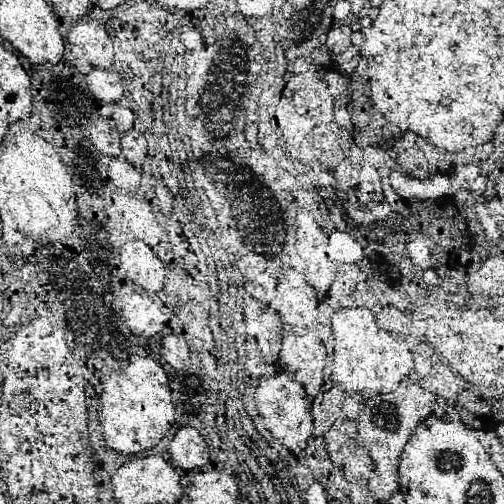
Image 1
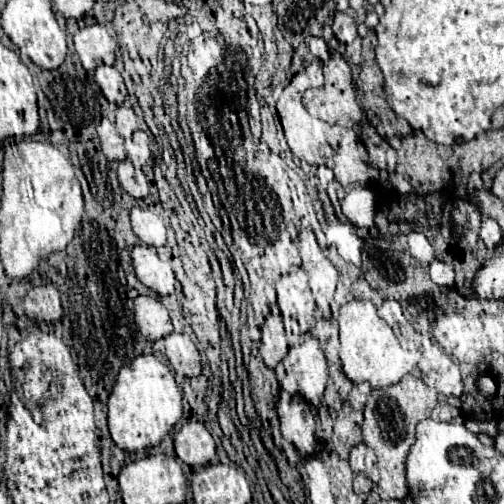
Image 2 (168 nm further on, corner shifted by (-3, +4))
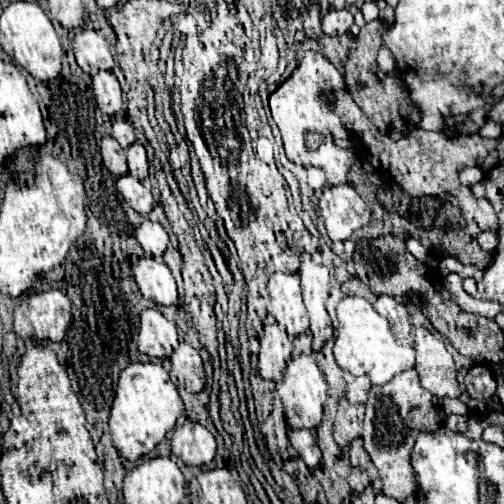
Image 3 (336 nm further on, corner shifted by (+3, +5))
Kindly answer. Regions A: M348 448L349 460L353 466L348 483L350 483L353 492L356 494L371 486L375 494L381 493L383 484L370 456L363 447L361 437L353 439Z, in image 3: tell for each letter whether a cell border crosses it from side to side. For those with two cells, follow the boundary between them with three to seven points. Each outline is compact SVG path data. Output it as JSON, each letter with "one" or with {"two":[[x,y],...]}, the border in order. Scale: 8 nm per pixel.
{"A":{"two":[[353,467],[361,466],[367,472],[371,485]]}}

